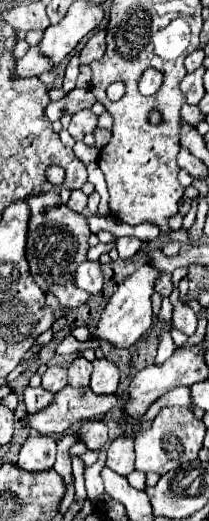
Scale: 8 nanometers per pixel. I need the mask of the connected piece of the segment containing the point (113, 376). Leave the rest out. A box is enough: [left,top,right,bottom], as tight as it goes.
[90,360,120,394]

